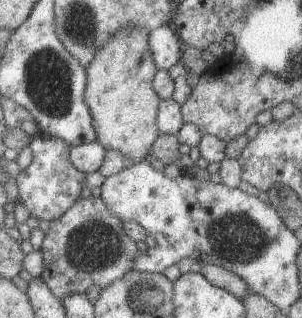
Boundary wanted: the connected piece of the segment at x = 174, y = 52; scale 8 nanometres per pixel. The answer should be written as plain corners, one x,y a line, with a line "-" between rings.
169,24
156,29
151,35
151,49
160,70
170,70
183,61
184,49
179,34

